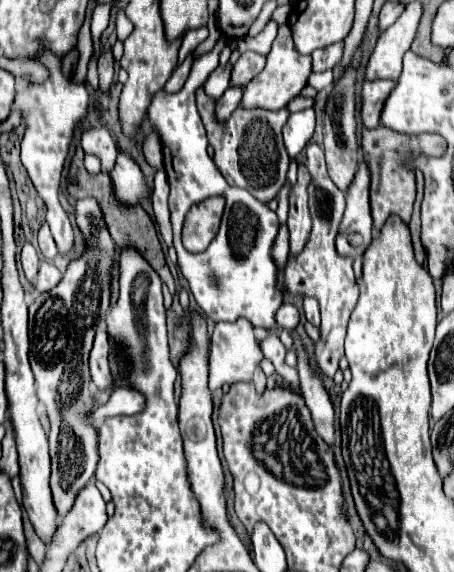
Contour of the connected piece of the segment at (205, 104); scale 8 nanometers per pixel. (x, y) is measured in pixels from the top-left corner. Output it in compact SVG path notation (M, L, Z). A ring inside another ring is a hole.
M202 86L196 90L196 104L208 132L208 142L214 148L214 162L220 168L226 182L230 186L238 186L252 192L254 198L268 204L284 186L290 164L282 140L282 128L290 116L288 108L276 112L266 108L236 108L236 112L232 112L232 116L226 122L218 122L214 112L216 100L210 98Z

